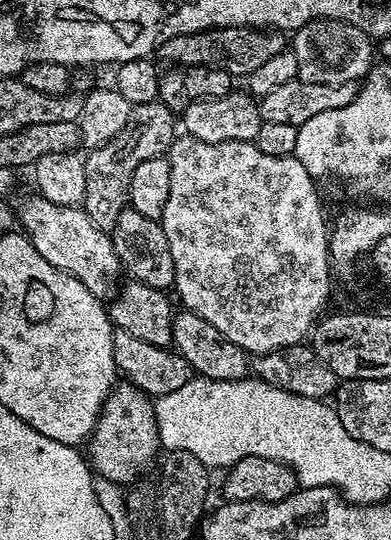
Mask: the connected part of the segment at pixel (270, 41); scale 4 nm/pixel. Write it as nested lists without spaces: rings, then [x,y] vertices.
[[[232,26],[194,34],[180,34],[164,42],[155,54],[162,63],[171,62],[167,64],[177,68],[214,66],[234,76],[240,74],[248,76],[251,72],[255,72],[255,68],[260,68],[267,60],[271,60],[271,56],[279,56],[279,52],[285,49],[287,49],[287,38],[284,33],[252,26]]]

